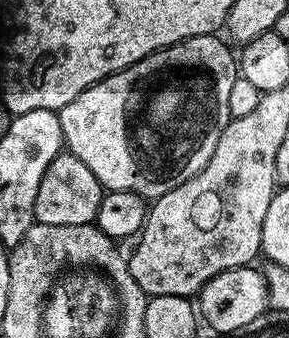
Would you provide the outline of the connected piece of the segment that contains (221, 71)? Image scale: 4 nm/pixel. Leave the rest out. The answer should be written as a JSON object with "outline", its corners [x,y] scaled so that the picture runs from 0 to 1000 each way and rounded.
{"outline":[[[754,101],[682,107],[540,148],[512,160],[512,172],[304,254],[263,278],[235,314],[201,322],[225,435],[332,515],[356,559],[443,562],[543,586],[661,533],[713,488],[720,467],[734,467],[761,396],[775,396],[803,352],[789,287],[803,243],[827,222],[813,157],[796,157],[799,133],[761,109]]]}

